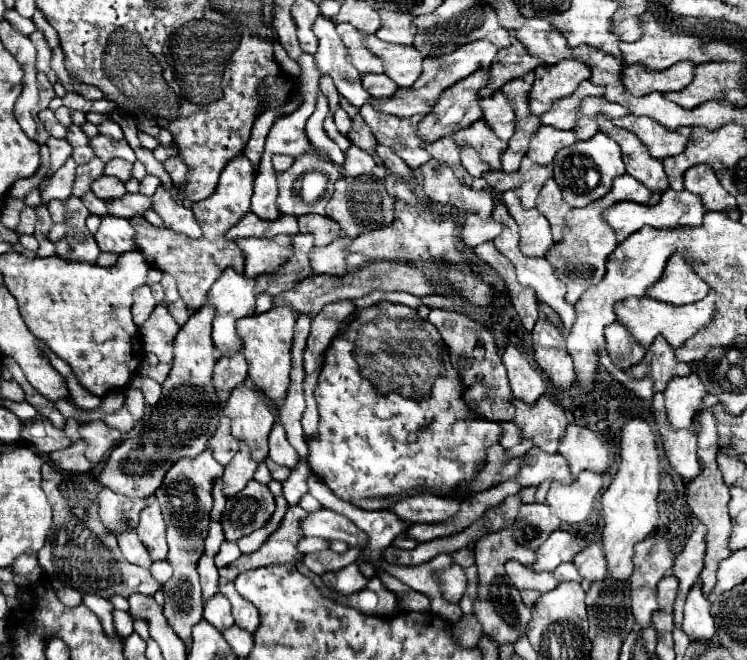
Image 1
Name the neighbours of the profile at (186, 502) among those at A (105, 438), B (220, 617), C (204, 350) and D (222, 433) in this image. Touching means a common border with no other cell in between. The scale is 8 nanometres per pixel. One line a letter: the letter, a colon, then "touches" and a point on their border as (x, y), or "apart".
A: apart
B: touches (202, 609)
C: touches (176, 462)
D: touches (215, 458)

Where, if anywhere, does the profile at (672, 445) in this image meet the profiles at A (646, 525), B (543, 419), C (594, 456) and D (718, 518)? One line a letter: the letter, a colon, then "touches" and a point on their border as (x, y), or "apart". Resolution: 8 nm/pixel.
A: touches (657, 435)
B: apart
C: apart
D: touches (698, 460)

